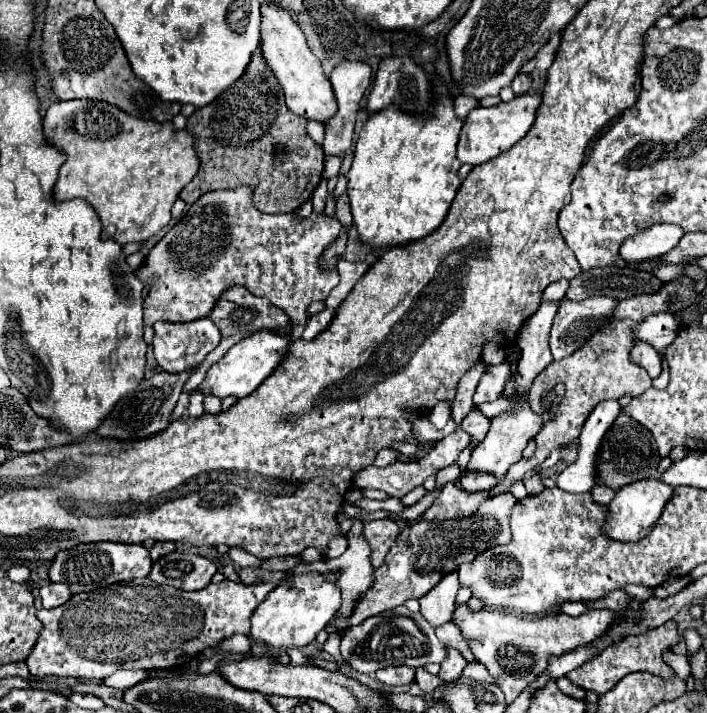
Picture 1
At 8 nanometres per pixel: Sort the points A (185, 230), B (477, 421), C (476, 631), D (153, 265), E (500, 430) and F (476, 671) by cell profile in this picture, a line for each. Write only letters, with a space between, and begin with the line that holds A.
A D
B
C
E
F

